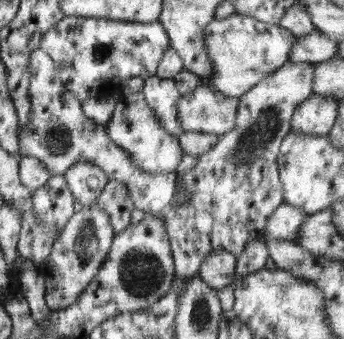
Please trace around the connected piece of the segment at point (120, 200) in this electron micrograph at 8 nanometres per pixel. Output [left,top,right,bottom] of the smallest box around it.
[92,179,135,234]

